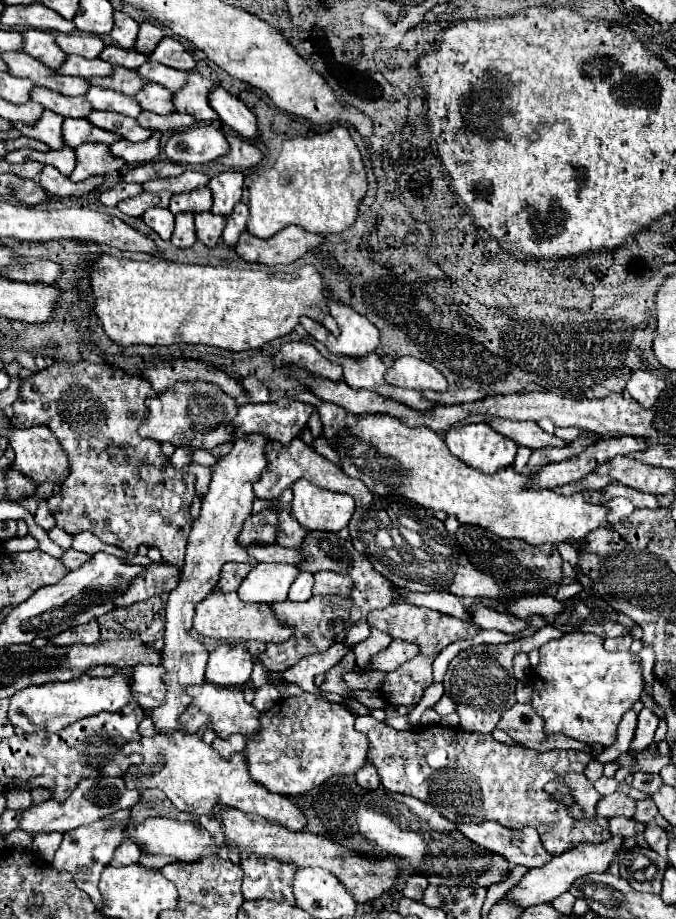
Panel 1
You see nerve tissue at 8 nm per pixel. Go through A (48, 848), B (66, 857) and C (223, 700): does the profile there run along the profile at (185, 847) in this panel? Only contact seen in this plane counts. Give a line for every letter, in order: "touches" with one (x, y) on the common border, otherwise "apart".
A: apart
B: touches (123, 826)
C: apart

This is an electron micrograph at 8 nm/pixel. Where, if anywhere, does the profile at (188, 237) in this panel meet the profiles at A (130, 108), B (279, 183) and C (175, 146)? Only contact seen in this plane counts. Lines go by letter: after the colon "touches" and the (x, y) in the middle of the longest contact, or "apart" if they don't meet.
A: apart
B: apart
C: apart

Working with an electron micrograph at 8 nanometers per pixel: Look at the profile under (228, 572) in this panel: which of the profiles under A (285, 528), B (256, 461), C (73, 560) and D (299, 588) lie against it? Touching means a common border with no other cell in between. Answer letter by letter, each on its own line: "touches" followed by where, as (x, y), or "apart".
A: apart
B: touches (225, 564)
C: apart
D: apart

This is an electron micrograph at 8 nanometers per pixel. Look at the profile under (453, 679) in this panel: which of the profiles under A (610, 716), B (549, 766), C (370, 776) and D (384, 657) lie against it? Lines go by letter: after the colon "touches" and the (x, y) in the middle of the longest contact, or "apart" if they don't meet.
A: touches (549, 641)
B: touches (474, 731)
C: apart
D: apart

